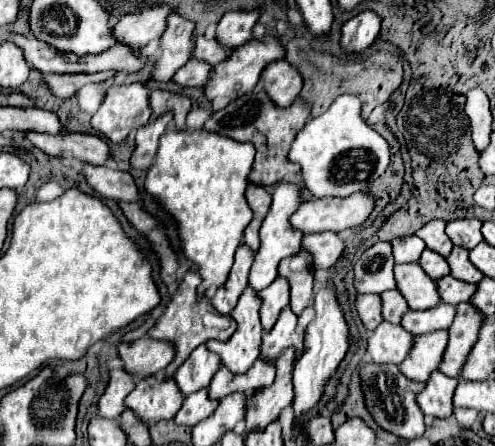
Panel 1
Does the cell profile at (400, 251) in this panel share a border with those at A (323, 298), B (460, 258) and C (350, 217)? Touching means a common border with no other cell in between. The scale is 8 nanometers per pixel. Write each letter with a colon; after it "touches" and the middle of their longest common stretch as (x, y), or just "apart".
A: apart
B: apart
C: apart

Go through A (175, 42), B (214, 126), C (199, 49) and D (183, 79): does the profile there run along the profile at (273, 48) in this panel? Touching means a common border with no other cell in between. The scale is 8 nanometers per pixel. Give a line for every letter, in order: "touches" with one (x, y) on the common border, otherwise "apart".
A: apart
B: touches (243, 94)
C: touches (223, 59)
D: touches (207, 75)

